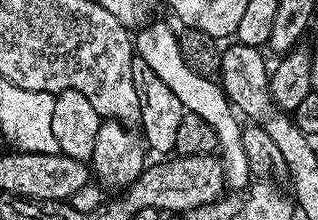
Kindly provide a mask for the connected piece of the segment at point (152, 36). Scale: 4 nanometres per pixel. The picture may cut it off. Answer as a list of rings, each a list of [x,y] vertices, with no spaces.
[[[153,20],[148,25],[139,29],[134,36],[134,52],[149,66],[150,70],[161,78],[162,82],[169,87],[178,100],[182,102],[185,111],[198,114],[200,118],[209,122],[215,132],[217,153],[220,165],[223,166],[225,185],[232,191],[243,191],[249,187],[252,176],[250,176],[250,160],[248,158],[248,147],[243,143],[243,125],[236,120],[237,113],[227,95],[222,89],[219,81],[211,77],[194,73],[188,68],[179,46],[179,35],[177,31],[166,22]]]

